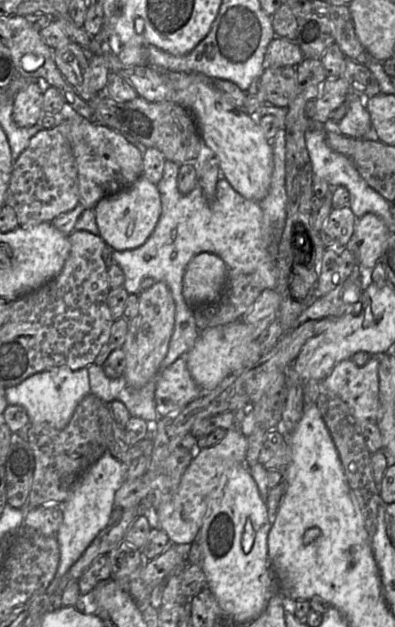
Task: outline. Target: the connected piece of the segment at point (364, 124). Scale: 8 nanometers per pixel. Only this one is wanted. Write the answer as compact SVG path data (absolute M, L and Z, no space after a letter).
M360 97L347 98L348 110L339 122L330 119L324 123L326 131L339 132L351 138L364 138L371 130L372 123L366 102Z

